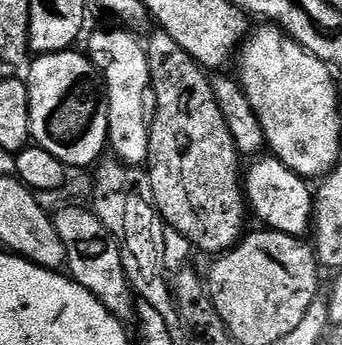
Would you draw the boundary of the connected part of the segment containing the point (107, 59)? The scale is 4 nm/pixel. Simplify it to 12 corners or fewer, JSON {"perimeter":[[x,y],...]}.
{"perimeter":[[117,26],[89,40],[105,89],[108,145],[144,165],[146,47]]}

